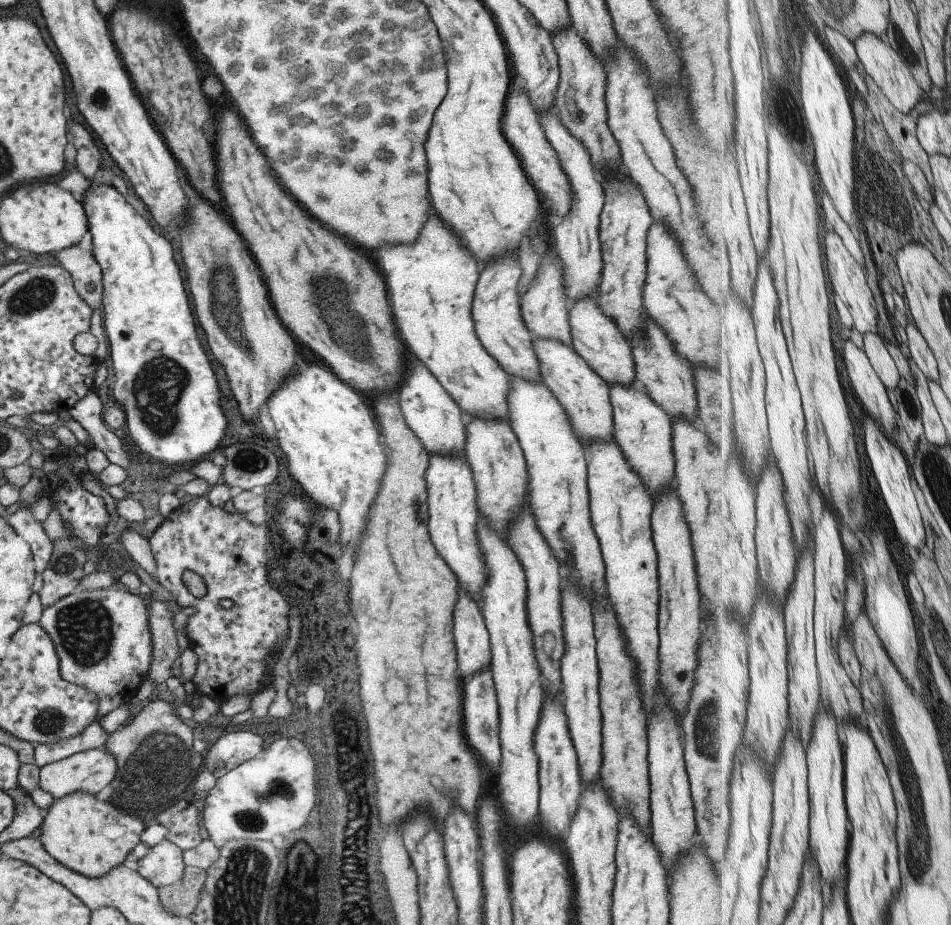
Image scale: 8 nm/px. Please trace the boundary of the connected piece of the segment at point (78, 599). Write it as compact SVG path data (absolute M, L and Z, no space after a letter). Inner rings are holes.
M122 585L113 586L113 588L102 588L99 590L84 591L69 593L63 598L57 599L55 604L42 608L40 618L37 622L39 628L49 636L55 649L55 654L58 658L58 674L61 676L61 680L74 684L75 686L81 686L83 690L89 690L97 696L97 716L95 716L95 723L97 723L100 717L107 714L111 710L114 710L119 704L124 704L128 699L133 698L137 687L145 679L145 674L149 670L149 662L151 662L151 636L149 636L149 623L147 622L147 606L145 606L146 598L141 596L134 596L127 592L127 589Z

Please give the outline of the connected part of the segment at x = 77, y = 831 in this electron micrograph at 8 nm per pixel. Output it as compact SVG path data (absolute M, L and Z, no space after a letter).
M71 792L51 802L44 811L38 836L41 846L53 860L69 870L99 878L119 866L137 843L144 824L139 816L127 816L107 801L99 801L87 792Z

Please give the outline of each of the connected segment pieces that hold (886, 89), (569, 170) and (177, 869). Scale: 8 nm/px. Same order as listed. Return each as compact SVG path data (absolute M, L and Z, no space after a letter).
M863 34L859 40L855 40L859 63L863 64L867 73L877 82L879 88L886 96L886 101L893 103L903 114L911 114L919 102L933 98L934 94L930 94L921 90L921 86L915 82L913 74L909 71L909 66L905 64L904 58L899 52L895 52L889 43L875 34Z
M555 107L553 110L541 112L538 122L549 146L553 148L553 152L557 156L557 162L559 162L563 174L567 176L569 190L571 190L571 208L569 208L567 216L557 226L553 226L551 236L555 240L557 256L561 256L561 264L565 268L565 288L567 288L567 296L572 303L579 300L577 296L589 294L589 290L595 290L595 286L599 282L601 258L599 258L597 224L599 224L599 212L603 206L603 192L597 182L597 174L591 168L589 154L587 154L585 146L563 128Z
M167 839L149 847L149 852L136 863L137 874L155 888L177 882L184 867L182 851Z

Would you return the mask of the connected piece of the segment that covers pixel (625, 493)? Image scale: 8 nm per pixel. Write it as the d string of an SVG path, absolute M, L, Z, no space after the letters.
M614 438L586 448L586 484L589 524L599 542L604 566L605 593L615 608L619 626L629 644L629 654L639 664L643 704L649 710L657 670L657 574L655 550L649 532L651 502L641 478L629 468Z

